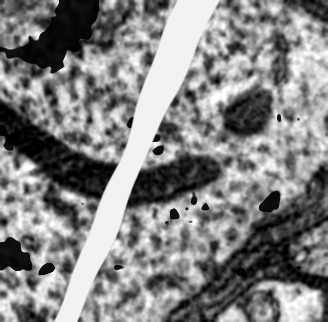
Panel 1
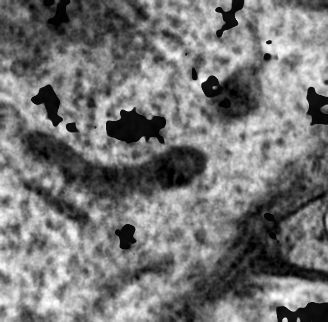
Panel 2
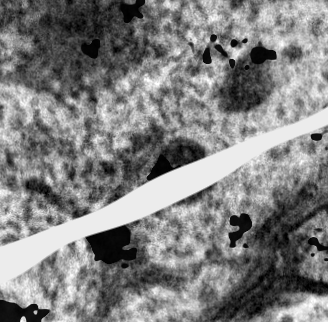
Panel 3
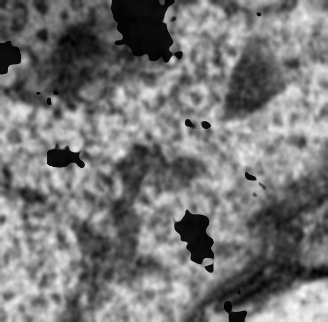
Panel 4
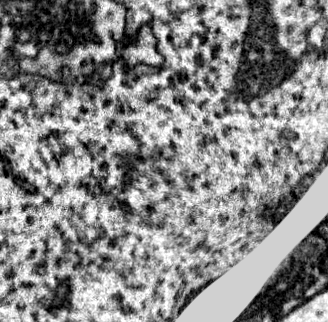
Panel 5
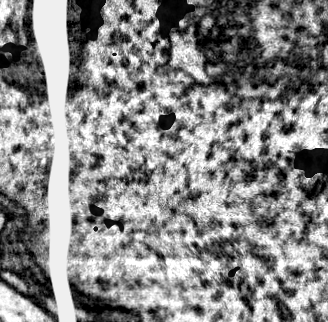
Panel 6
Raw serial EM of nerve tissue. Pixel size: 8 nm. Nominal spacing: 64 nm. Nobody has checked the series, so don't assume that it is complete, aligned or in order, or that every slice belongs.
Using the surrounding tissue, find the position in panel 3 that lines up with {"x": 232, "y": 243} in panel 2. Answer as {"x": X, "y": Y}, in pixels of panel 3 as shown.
{"x": 242, "y": 260}

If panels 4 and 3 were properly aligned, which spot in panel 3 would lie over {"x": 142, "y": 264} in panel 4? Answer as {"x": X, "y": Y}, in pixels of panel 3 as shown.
{"x": 151, "y": 272}

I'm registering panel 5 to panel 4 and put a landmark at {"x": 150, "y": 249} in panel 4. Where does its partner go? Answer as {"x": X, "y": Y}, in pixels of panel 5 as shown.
{"x": 144, "y": 240}

